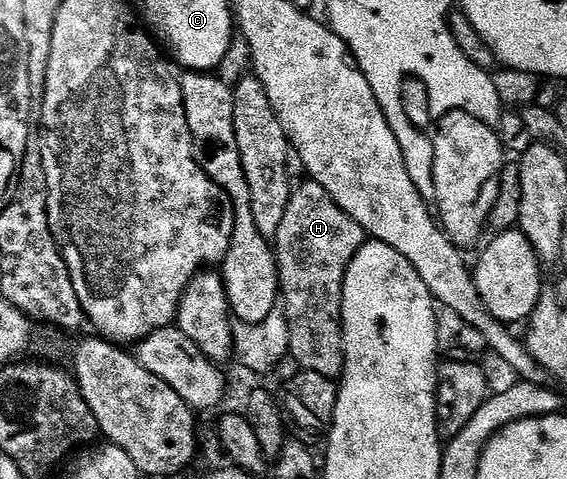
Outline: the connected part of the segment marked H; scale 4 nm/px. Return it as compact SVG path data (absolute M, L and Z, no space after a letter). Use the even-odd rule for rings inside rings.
M305 179L301 186L297 185L292 190L275 238L275 256L279 297L283 302L285 321L289 325L288 356L294 357L306 373L337 379L345 368L345 351L341 340L341 292L347 267L366 240L367 234L359 227L359 223L343 212L319 183Z

